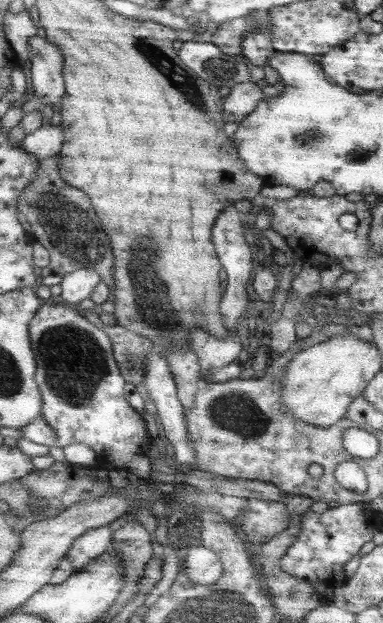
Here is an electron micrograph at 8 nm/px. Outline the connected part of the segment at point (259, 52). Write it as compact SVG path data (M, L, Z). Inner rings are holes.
M246 17L248 21L252 21L252 29L244 39L244 57L258 67L268 65L268 61L276 55L276 49L272 47L272 37L270 33L262 31L260 19L258 17Z

